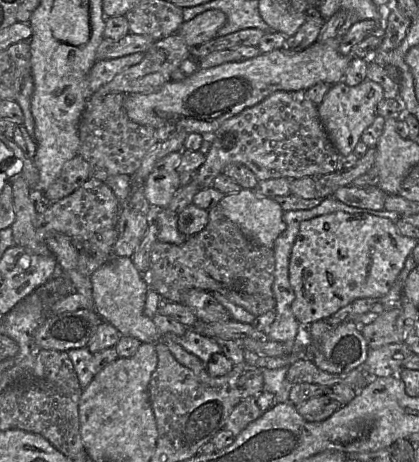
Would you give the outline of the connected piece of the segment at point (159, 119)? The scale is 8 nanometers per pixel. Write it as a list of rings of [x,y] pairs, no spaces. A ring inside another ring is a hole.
[[[348,18],[335,38],[325,42],[316,41],[303,50],[293,50],[287,45],[245,61],[223,63],[210,69],[199,68],[188,78],[171,80],[149,94],[127,94],[124,109],[128,118],[139,125],[157,129],[171,124],[188,134],[214,134],[226,120],[260,103],[276,91],[305,91],[318,83],[334,85],[343,81],[352,57],[343,56],[339,52],[339,45],[353,24],[349,23]]]

